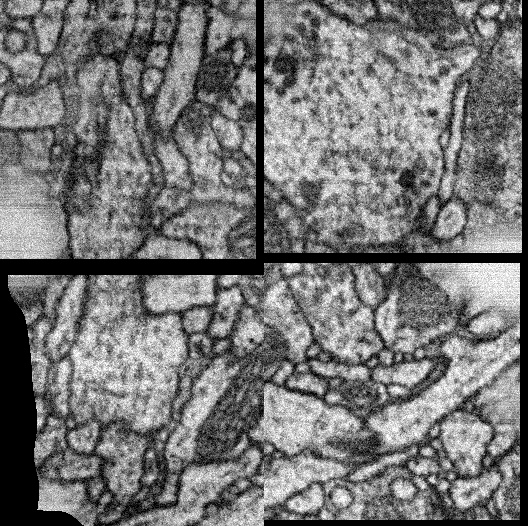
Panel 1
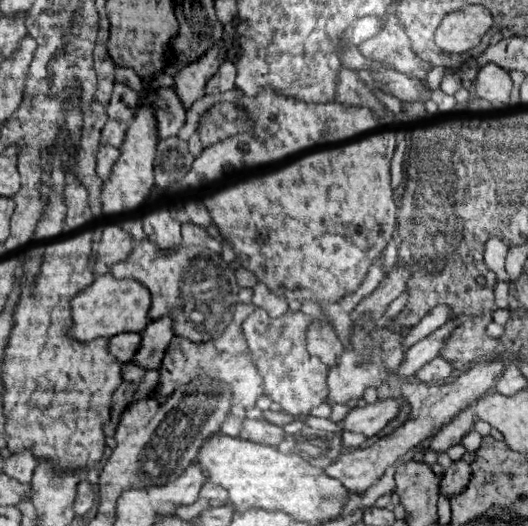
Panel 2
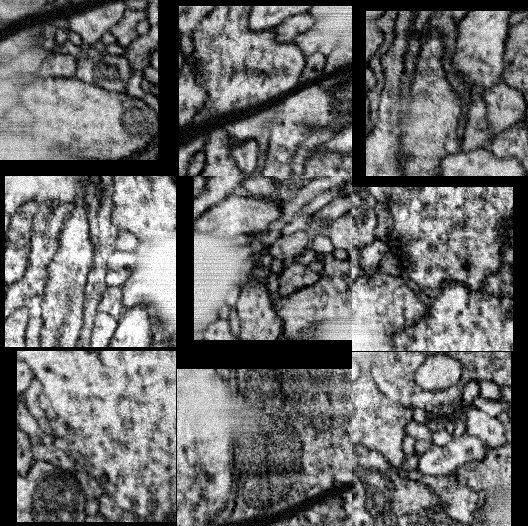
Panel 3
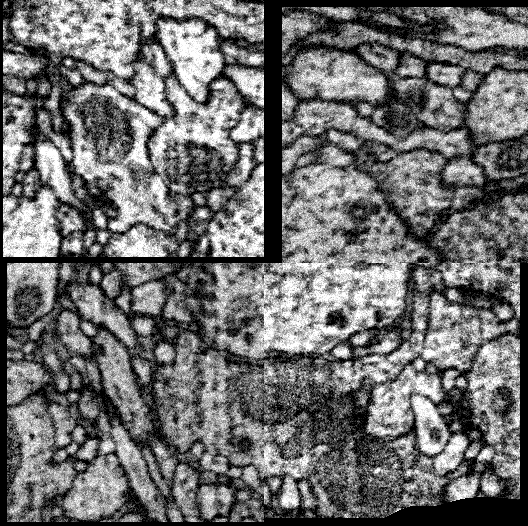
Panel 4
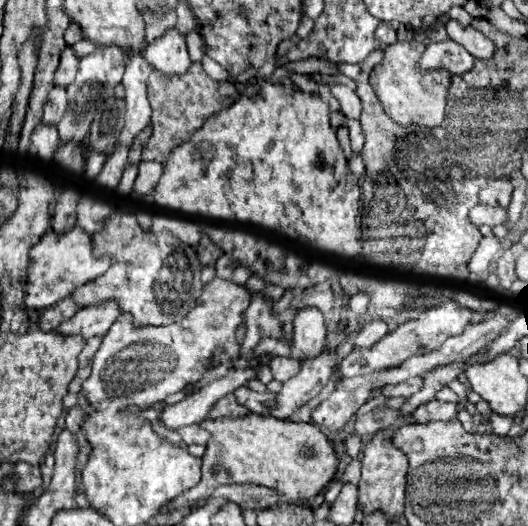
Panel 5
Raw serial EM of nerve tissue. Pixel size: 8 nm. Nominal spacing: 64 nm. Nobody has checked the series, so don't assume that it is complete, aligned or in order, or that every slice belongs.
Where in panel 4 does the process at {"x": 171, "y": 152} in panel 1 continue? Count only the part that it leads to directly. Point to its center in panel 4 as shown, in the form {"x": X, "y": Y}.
{"x": 256, "y": 86}

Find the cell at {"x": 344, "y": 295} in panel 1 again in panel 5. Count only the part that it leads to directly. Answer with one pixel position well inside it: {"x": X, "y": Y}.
{"x": 260, "y": 323}

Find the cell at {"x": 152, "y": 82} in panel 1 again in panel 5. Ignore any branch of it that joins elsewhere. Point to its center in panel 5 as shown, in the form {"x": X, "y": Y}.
{"x": 44, "y": 143}

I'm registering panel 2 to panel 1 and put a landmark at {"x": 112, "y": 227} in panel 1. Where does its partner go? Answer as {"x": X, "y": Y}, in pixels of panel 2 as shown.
{"x": 63, "y": 266}

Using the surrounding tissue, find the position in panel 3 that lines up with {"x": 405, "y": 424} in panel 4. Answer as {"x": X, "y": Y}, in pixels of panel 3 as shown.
{"x": 460, "y": 477}

